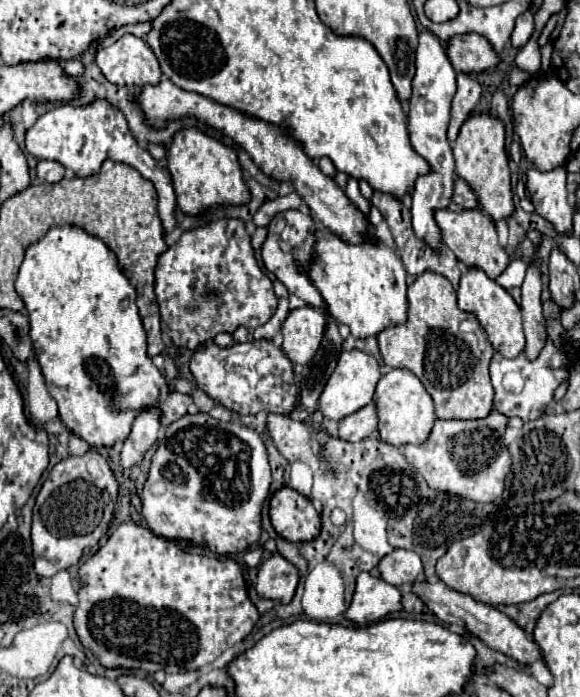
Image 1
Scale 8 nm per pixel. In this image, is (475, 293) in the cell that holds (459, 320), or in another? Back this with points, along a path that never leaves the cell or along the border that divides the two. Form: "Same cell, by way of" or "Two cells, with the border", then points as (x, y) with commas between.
Two cells, with the border (456, 291), (459, 309), (474, 313), (477, 316), (481, 327), (487, 333), (494, 352)

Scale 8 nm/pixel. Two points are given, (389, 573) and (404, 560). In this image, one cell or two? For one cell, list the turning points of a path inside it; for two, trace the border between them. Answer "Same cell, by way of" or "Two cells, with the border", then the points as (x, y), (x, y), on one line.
Same cell, by way of (393, 575)

